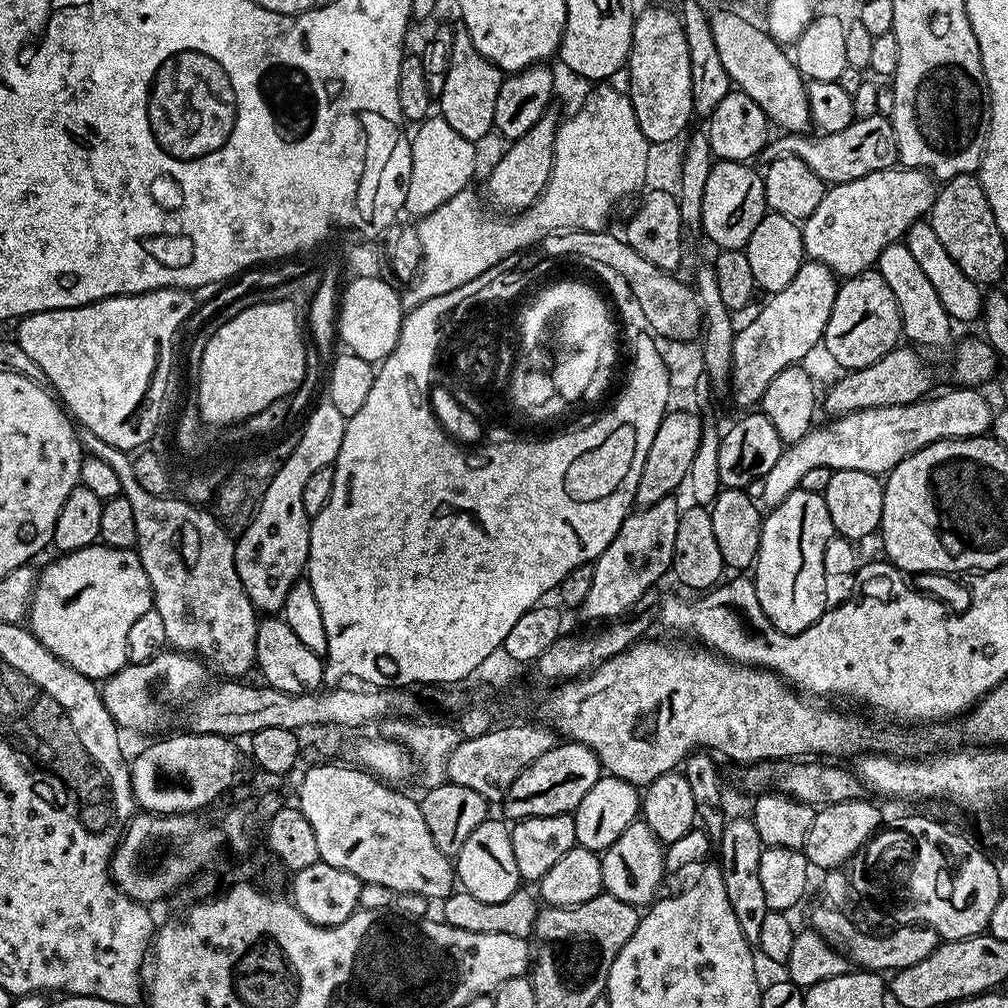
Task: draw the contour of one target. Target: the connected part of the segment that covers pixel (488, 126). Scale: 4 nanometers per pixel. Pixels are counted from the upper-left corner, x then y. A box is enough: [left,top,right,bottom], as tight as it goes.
[438,31,505,142]

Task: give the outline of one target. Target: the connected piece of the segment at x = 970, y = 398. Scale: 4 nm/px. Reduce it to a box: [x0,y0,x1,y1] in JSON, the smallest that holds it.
[760,386,994,510]

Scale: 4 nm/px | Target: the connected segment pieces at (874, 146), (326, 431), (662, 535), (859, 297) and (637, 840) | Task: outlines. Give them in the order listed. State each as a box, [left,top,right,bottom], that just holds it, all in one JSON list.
[[762,114,898,186],[235,402,346,614],[578,496,682,622],[822,270,901,369],[600,818,664,906]]

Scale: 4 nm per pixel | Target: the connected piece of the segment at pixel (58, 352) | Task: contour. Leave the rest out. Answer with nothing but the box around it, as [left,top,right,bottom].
[14,288,192,453]

